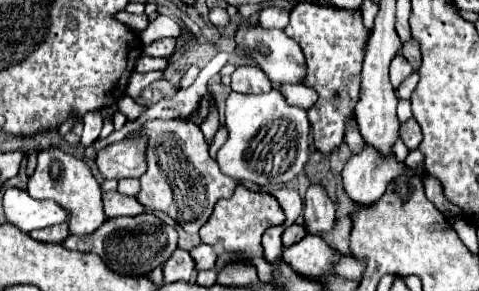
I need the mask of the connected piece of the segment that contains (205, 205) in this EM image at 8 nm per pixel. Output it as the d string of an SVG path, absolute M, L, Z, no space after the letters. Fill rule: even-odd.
M183 119L147 121L129 137L141 133L147 137L147 173L141 177L141 193L137 195L137 201L167 213L187 233L197 233L213 213L217 199L233 195L237 181L221 173L217 161L211 159L209 145L197 125Z

